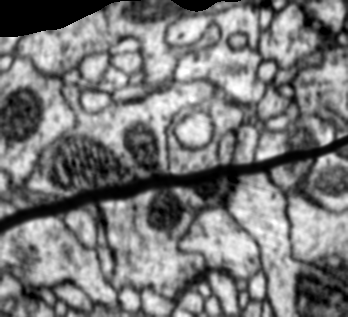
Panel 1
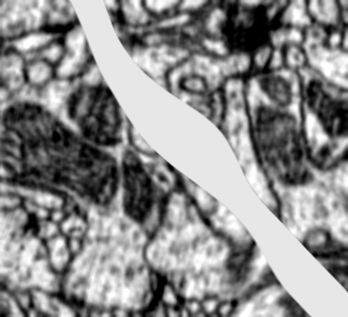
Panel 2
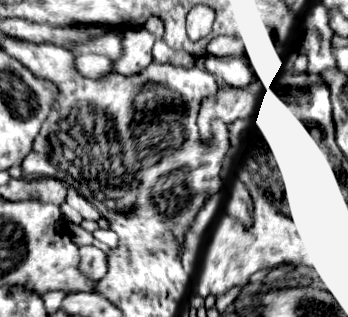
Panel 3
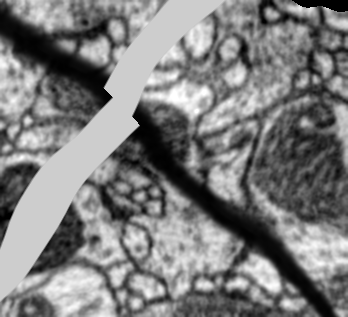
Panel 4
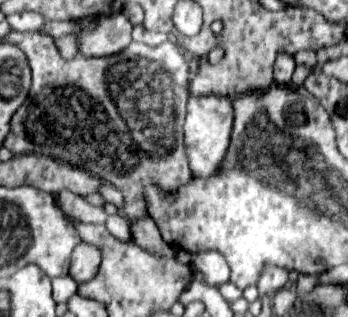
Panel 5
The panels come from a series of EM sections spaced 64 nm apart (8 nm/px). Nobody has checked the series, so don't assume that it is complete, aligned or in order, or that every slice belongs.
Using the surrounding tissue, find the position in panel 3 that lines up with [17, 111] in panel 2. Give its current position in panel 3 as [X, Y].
[85, 113]

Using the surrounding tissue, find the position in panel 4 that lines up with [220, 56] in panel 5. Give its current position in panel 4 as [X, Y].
[236, 79]

